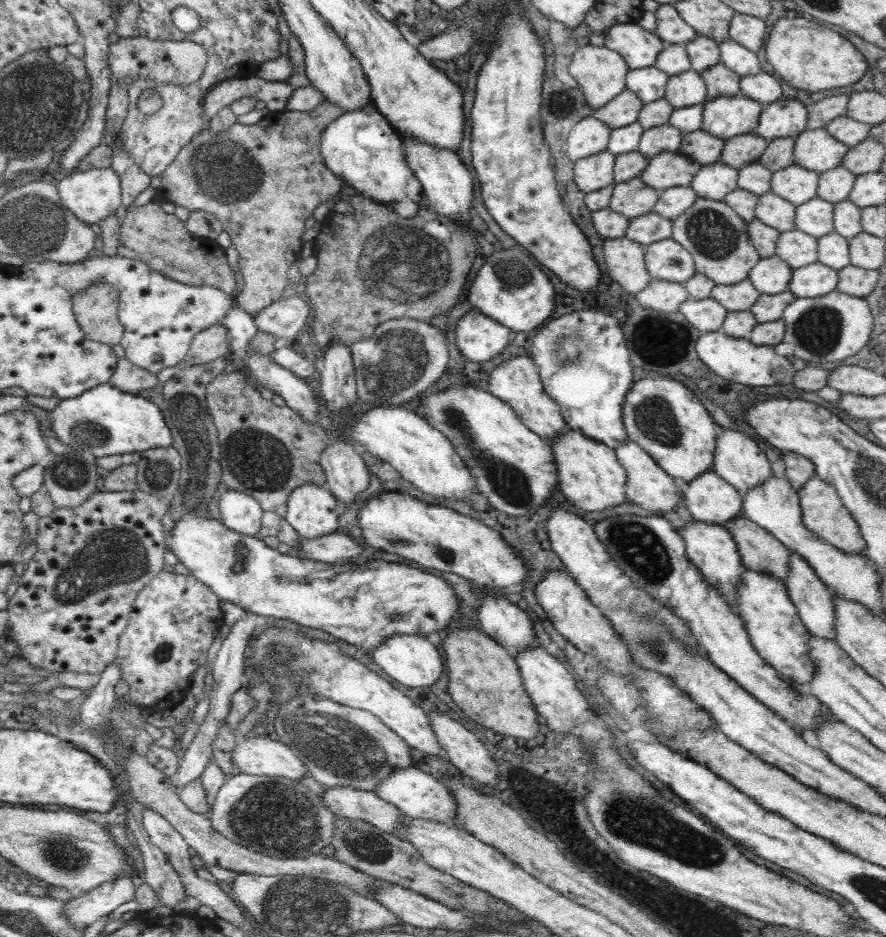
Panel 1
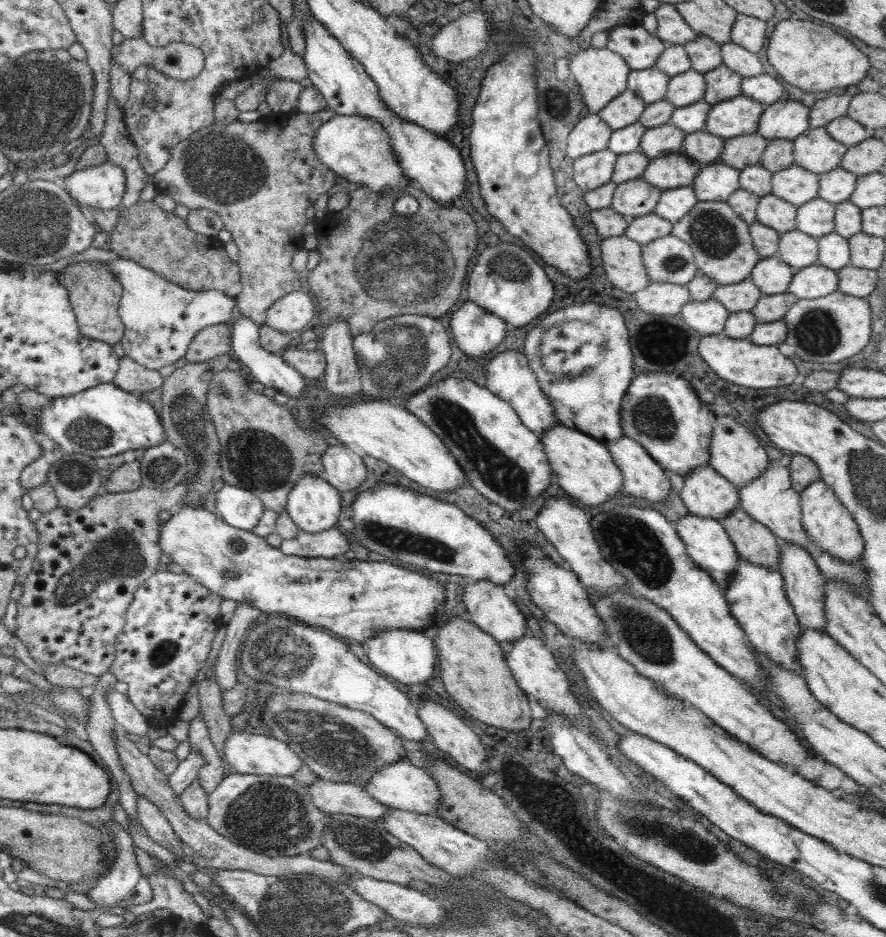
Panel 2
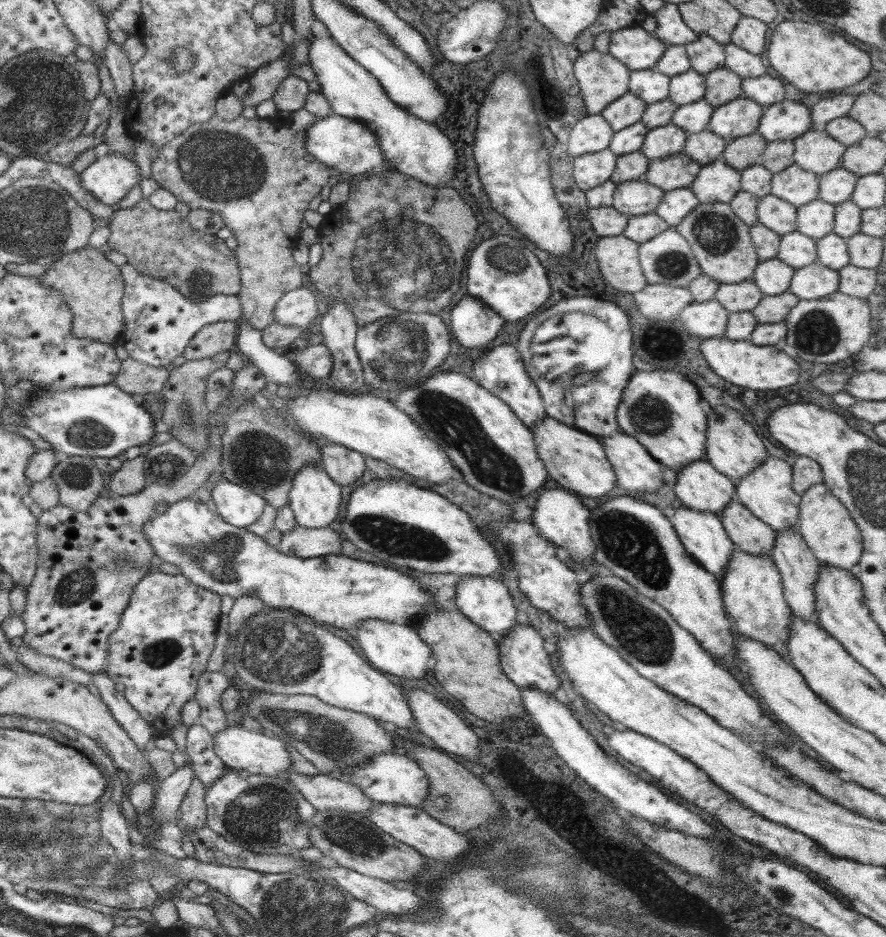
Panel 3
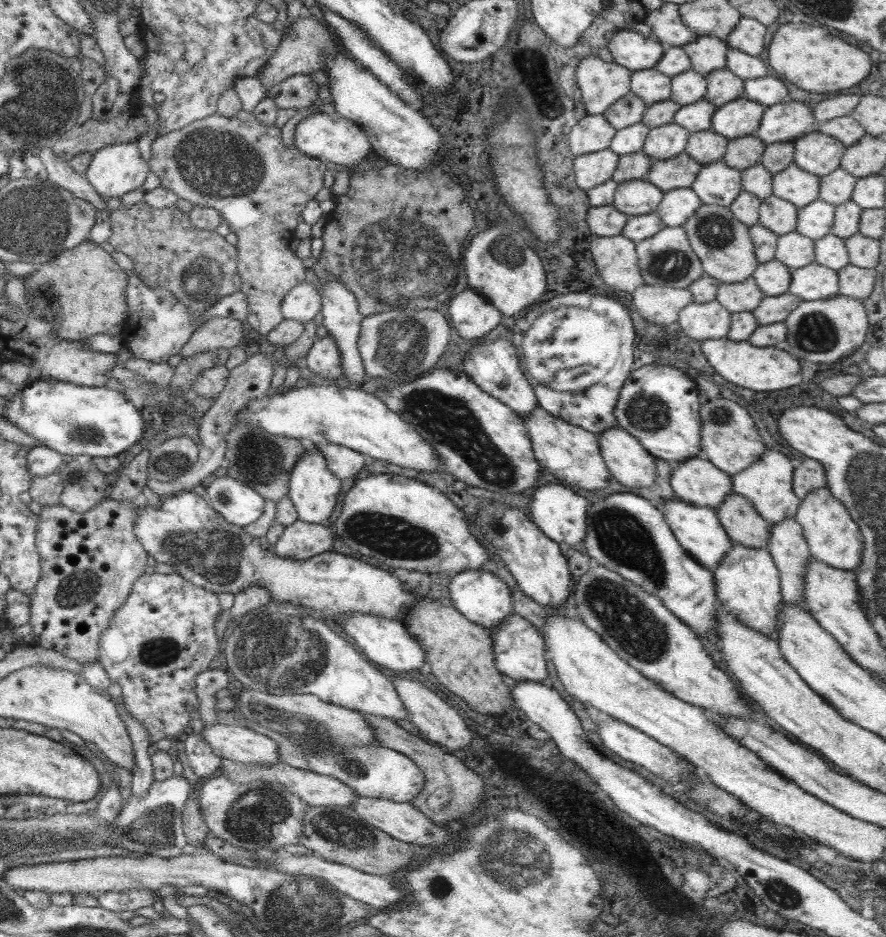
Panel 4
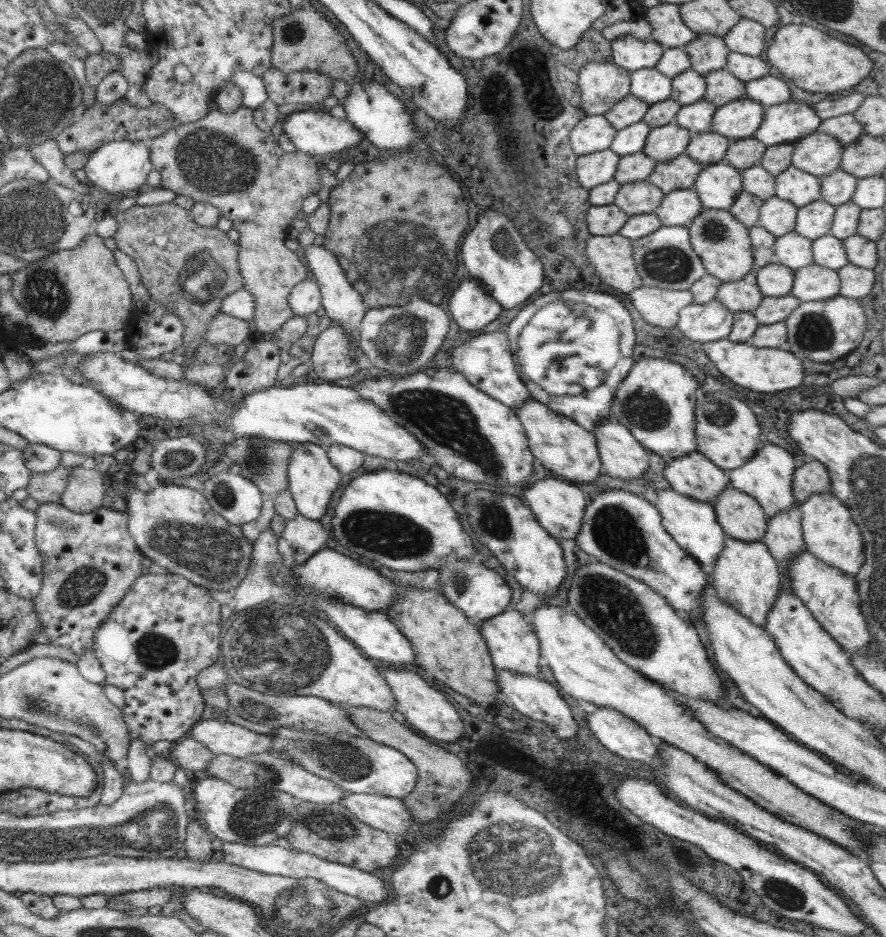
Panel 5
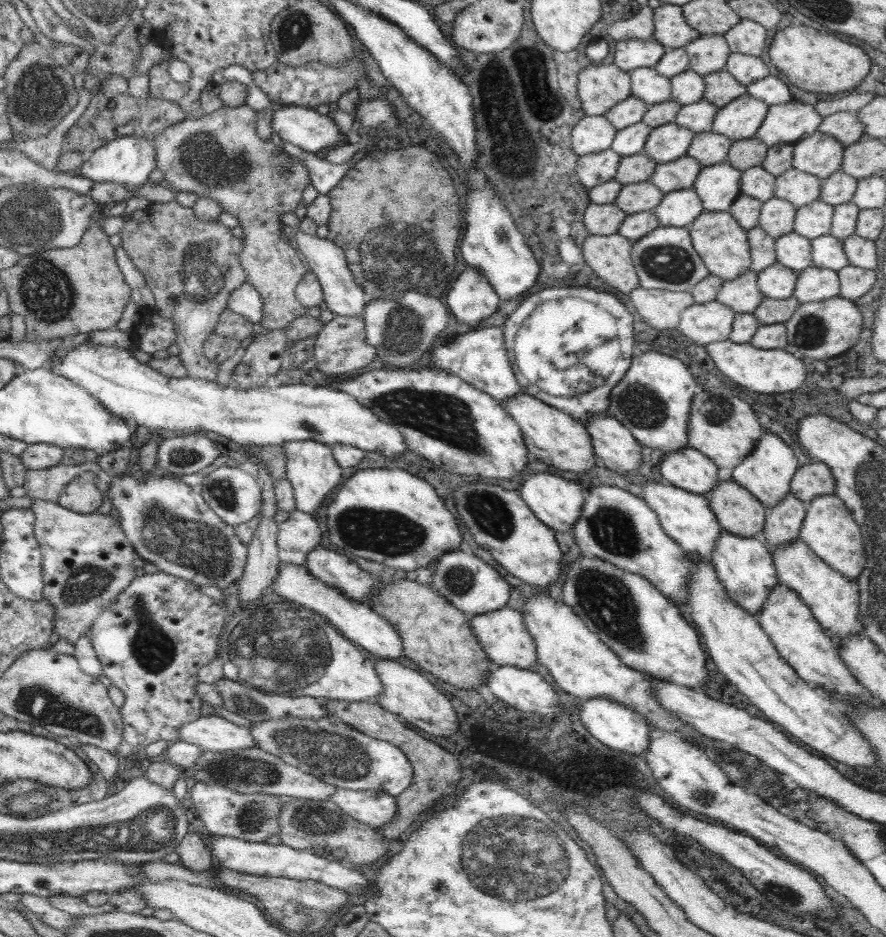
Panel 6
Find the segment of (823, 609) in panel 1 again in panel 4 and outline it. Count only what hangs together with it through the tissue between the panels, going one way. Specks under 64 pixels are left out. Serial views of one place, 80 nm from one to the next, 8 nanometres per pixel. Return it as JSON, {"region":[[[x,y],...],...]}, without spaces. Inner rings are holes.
{"region":[[[787,518],[771,527],[768,552],[779,570],[783,602],[805,608],[804,575],[811,552],[796,518]]]}

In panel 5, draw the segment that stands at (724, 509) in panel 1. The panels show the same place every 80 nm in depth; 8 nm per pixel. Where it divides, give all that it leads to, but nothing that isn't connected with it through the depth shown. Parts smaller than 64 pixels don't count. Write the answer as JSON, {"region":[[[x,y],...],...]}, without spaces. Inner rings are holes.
{"region":[[[697,451],[673,458],[665,466],[664,476],[678,494],[711,504],[729,486],[724,469]]]}

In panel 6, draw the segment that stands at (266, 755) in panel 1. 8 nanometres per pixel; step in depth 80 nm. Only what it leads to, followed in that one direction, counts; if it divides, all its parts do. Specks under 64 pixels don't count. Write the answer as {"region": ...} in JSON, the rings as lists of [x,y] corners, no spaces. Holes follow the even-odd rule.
{"region":[[[220,715],[201,716],[183,724],[178,739],[216,752],[257,746],[248,727],[236,725]]]}

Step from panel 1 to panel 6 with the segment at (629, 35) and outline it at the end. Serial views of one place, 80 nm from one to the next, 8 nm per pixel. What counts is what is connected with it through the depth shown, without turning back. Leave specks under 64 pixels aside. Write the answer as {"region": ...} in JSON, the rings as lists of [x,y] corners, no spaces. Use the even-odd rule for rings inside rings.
{"region":[[[621,39],[615,41],[613,63],[622,70],[638,67],[654,67],[662,58],[666,47],[653,39]]]}

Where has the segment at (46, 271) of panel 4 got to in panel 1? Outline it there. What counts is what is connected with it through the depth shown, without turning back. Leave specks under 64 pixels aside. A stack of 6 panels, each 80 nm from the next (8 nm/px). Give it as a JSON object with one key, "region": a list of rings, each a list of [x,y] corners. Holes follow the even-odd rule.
{"region":[[[98,283],[72,297],[75,319],[87,339],[111,347],[121,343],[124,327],[117,313],[119,296],[114,287]]]}

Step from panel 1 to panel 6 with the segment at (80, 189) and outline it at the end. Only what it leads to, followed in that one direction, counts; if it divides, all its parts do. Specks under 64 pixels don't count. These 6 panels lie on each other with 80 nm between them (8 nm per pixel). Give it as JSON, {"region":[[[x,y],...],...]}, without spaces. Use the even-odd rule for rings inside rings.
{"region":[[[124,136],[99,147],[87,154],[85,162],[76,171],[81,177],[98,183],[115,183],[121,188],[140,189],[149,181],[150,174],[156,169],[156,149],[153,142],[143,137]]]}

